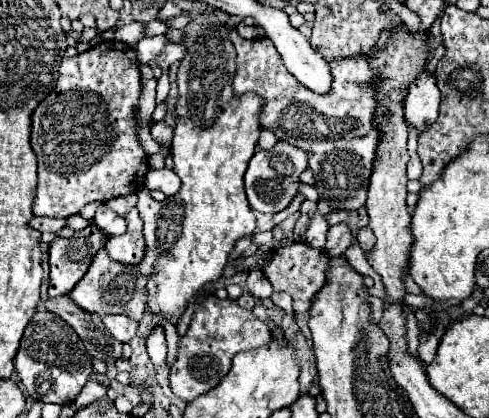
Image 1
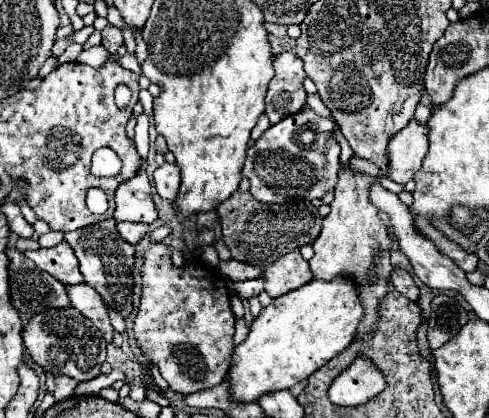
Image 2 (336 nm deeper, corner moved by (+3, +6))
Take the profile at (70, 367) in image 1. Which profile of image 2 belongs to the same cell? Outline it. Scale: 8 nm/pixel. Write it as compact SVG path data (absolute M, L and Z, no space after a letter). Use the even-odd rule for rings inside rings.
M74 307L48 309L34 315L22 337L34 363L52 371L54 375L68 375L76 381L90 381L100 375L100 365L106 361L106 341L102 339L102 333L94 329L92 321Z

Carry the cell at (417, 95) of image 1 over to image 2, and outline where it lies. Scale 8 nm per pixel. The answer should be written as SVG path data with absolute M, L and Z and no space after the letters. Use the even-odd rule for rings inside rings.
M412 119L400 133L392 137L392 141L388 143L386 177L390 177L396 183L408 183L414 177L414 173L420 171L428 149L426 133L426 125Z

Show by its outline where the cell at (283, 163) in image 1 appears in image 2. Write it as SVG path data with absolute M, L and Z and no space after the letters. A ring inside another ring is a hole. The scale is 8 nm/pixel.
M304 107L292 117L284 117L248 149L242 175L250 179L250 193L262 203L314 201L332 191L338 181L340 145L334 137L336 123Z

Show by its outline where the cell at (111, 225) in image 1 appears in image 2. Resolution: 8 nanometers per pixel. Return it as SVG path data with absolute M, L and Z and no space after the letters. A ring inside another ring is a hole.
M140 169L136 177L122 183L116 189L116 221L142 221L142 223L154 223L156 219L156 205L152 201L150 193L150 181L146 173Z

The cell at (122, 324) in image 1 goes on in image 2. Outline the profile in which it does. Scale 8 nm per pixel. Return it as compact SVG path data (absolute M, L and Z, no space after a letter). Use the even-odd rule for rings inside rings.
M84 283L66 287L66 293L72 307L76 307L84 317L90 317L90 321L102 331L106 343L112 343L114 329L110 325L108 311L102 297L90 285L84 285Z

